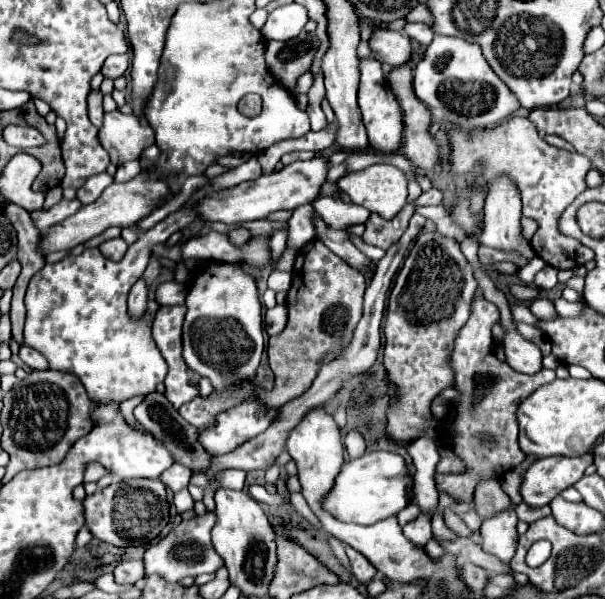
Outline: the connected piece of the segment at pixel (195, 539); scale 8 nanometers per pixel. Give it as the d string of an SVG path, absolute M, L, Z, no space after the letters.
M207 512L205 516L183 520L161 542L149 546L143 560L145 576L159 574L167 582L181 582L187 576L197 578L199 574L205 574L205 572L217 572L217 568L223 566L223 560L211 546L211 528L215 526L215 522L217 522L215 512Z

